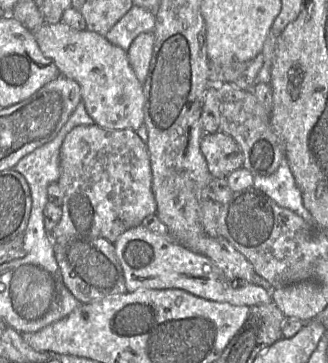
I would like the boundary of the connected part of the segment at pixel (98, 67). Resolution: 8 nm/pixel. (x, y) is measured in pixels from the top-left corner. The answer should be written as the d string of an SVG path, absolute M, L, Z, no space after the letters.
M62 21L54 24L45 22L37 30L31 32L43 55L55 63L60 74L75 80L80 85L86 111L96 125L111 130L137 130L144 124L143 84L137 79L129 63L126 51L113 45L106 37L96 32L87 29L75 30Z

